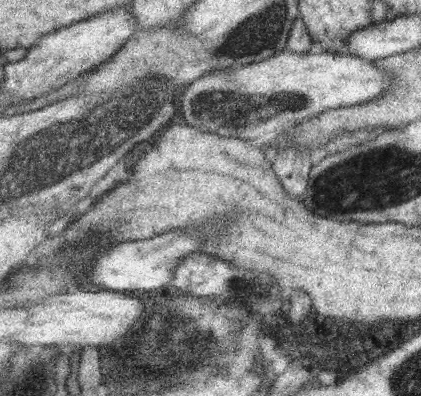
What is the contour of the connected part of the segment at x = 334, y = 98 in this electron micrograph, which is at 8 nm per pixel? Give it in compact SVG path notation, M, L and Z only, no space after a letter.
M318 49L306 53L284 50L274 52L274 55L267 56L257 63L226 68L225 74L215 70L204 73L187 85L175 107L180 107L184 121L193 128L222 137L238 137L251 141L264 133L280 133L280 127L288 125L288 122L302 122L322 111L381 98L392 87L390 83L394 83L394 80L387 78L386 72L376 68L374 60L368 58Z

